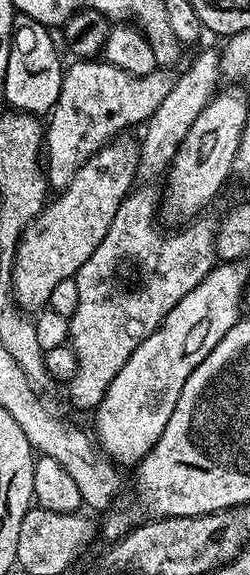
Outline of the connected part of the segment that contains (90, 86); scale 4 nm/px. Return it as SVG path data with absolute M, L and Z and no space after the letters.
M102 58L75 59L73 63L74 65L72 65L71 68L69 65L69 67L63 71L60 98L55 102L52 111L49 113L48 119L50 119L50 124L48 120L48 127L44 132L44 156L46 159L44 164L44 175L48 181L49 187L54 190L61 190L70 185L72 178L86 165L88 158L94 156L102 148L105 148L106 145L111 143L119 134L130 130L126 128L132 127L133 124L139 124L139 126L145 125L149 117L155 114L156 106L160 106L160 102L164 102L164 98L168 98L168 93L172 90L172 86L176 79L175 73L170 70L155 70L148 74L144 74L143 76L134 76L131 72L120 70L114 64L106 63L105 59Z

